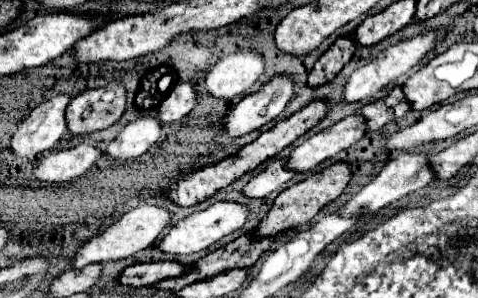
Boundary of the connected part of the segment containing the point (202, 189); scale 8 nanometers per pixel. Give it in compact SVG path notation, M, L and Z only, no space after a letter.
M313 100L313 102L309 102L307 106L303 106L301 110L297 110L293 116L277 122L273 128L269 128L267 132L263 132L255 142L243 146L235 156L231 156L231 158L227 158L227 160L223 160L223 162L219 162L219 164L213 164L213 166L205 166L205 168L201 168L201 170L195 170L195 172L191 172L189 176L181 178L179 182L175 182L175 184L169 188L167 196L169 196L175 204L179 204L179 206L193 206L193 204L197 204L197 202L213 196L217 190L229 186L231 182L235 182L237 178L241 178L245 172L251 172L251 170L255 170L259 164L263 164L265 160L277 156L283 148L287 148L287 146L293 144L299 136L303 136L305 132L309 132L313 126L317 126L317 124L327 116L327 112L329 112L329 104L327 104L325 100Z

